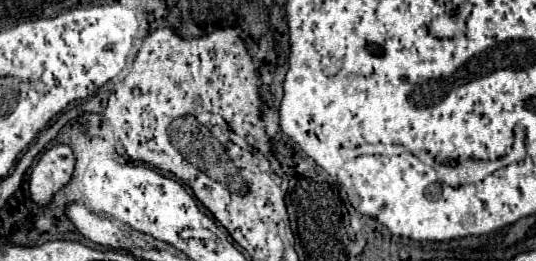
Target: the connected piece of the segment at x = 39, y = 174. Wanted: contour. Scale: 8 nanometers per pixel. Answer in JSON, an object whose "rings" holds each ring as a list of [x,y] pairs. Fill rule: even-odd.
{"rings":[[[53,145],[43,151],[35,169],[31,171],[31,199],[37,205],[47,205],[65,183],[69,183],[75,169],[75,157],[69,145]]]}

